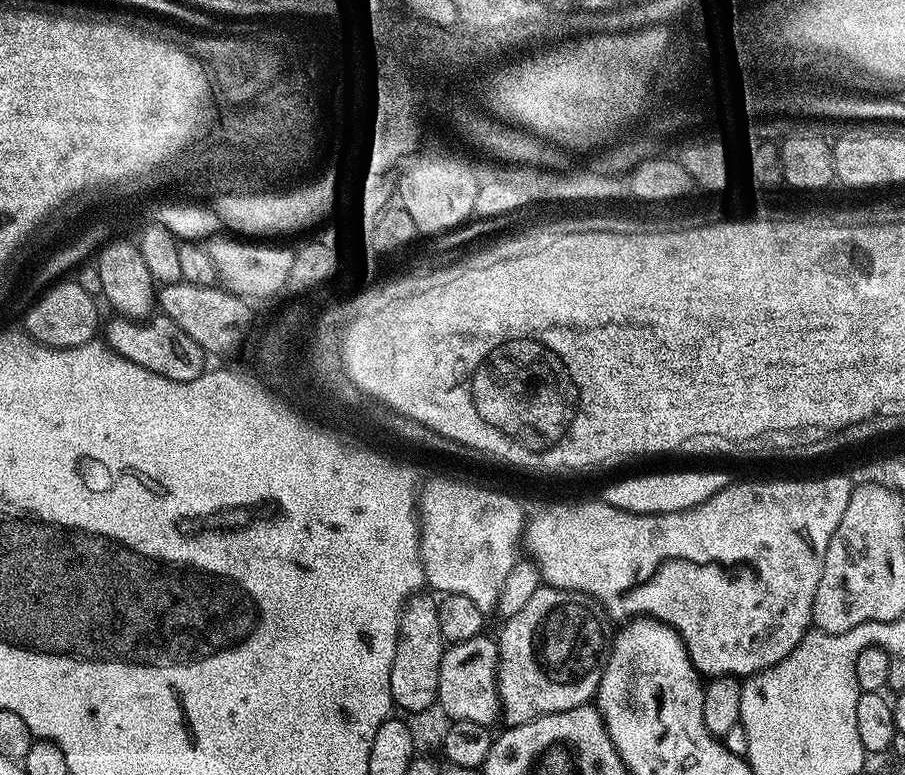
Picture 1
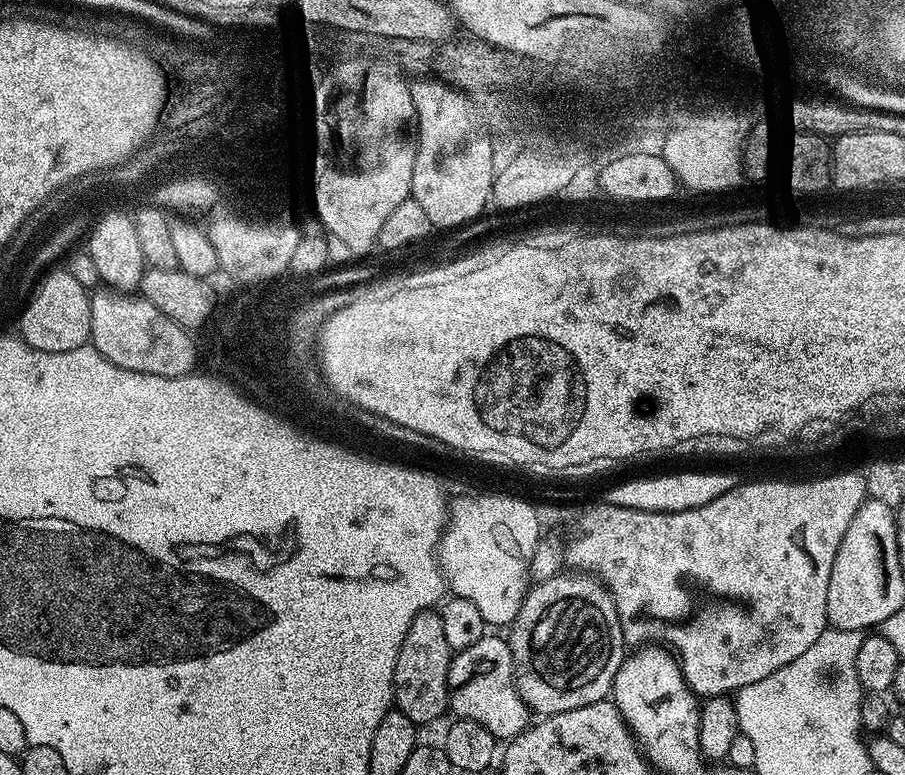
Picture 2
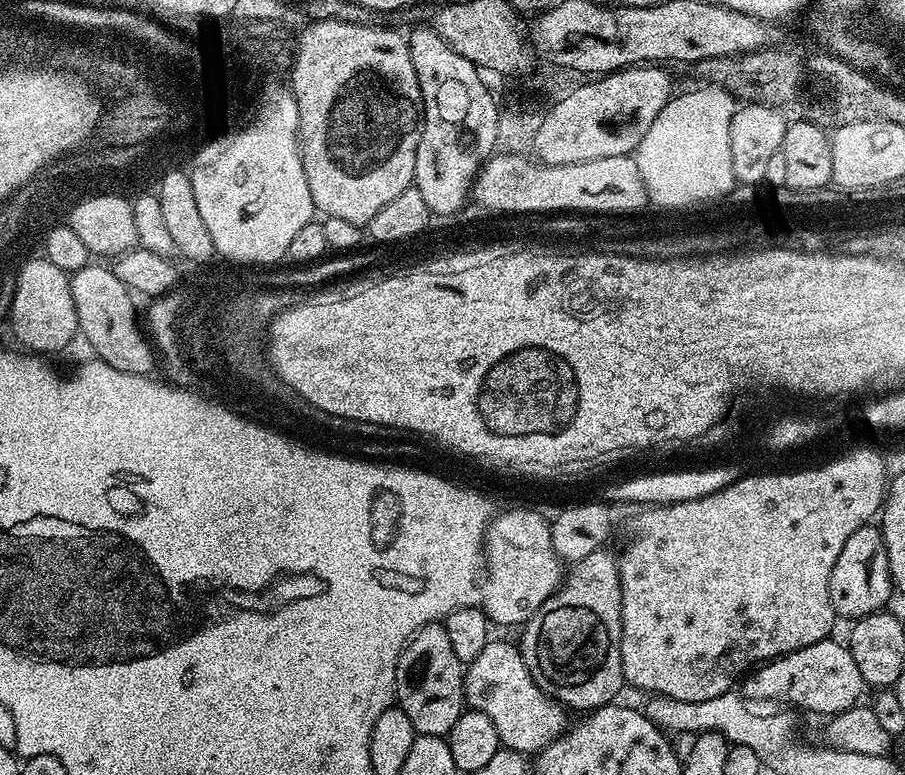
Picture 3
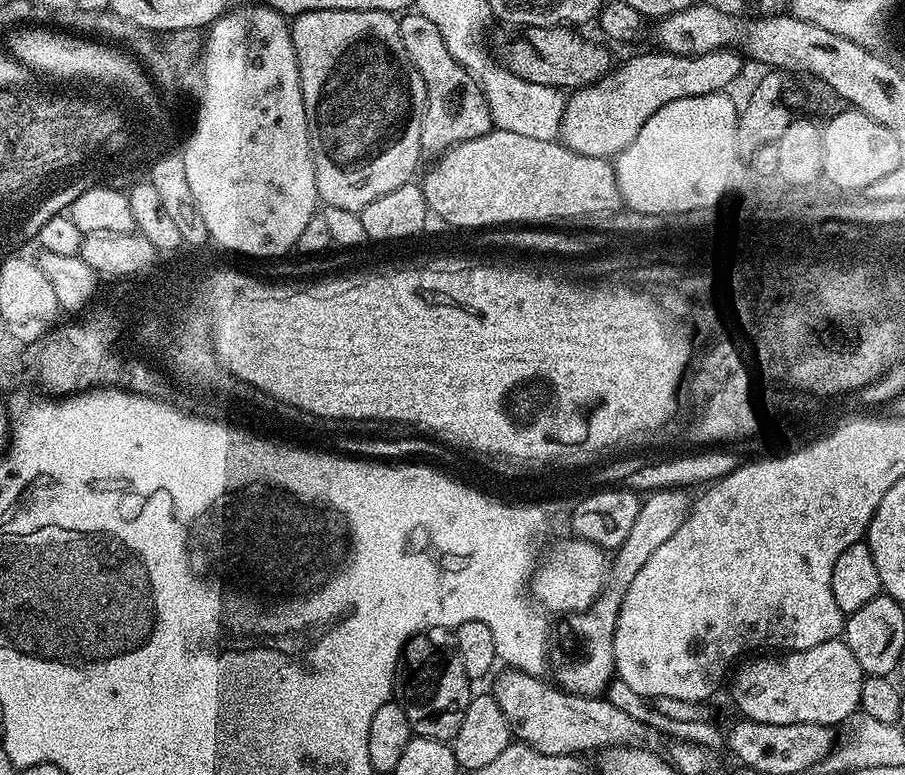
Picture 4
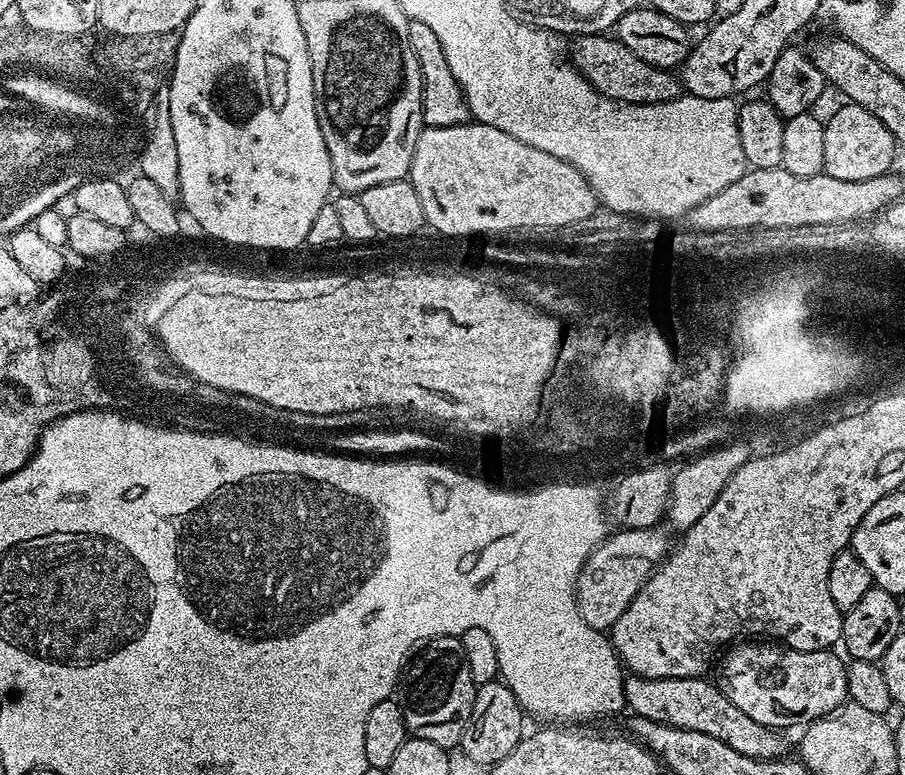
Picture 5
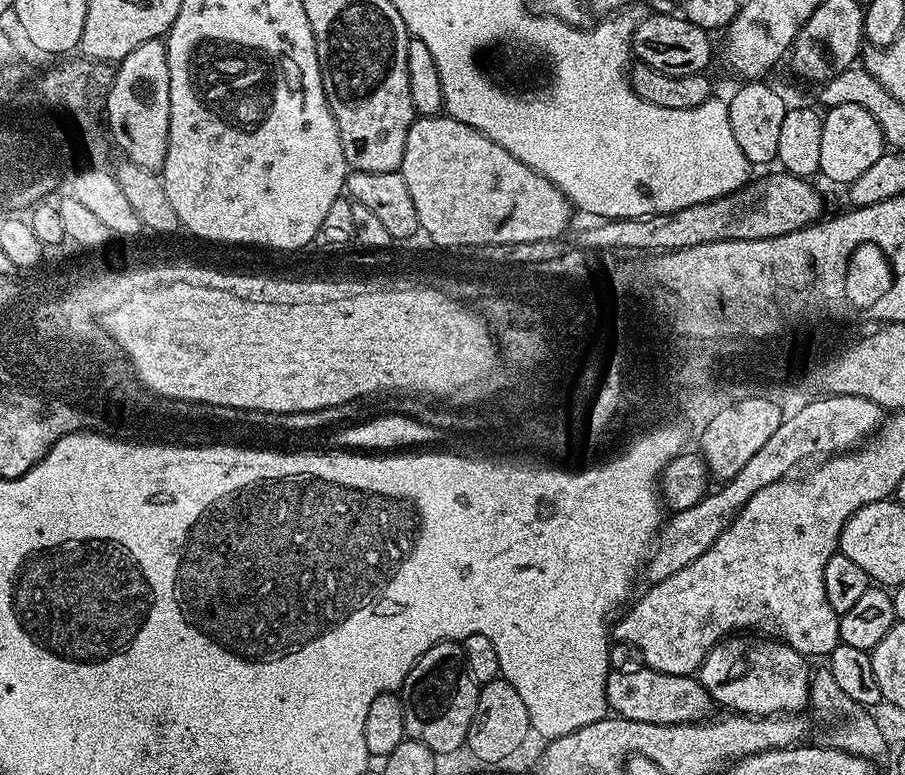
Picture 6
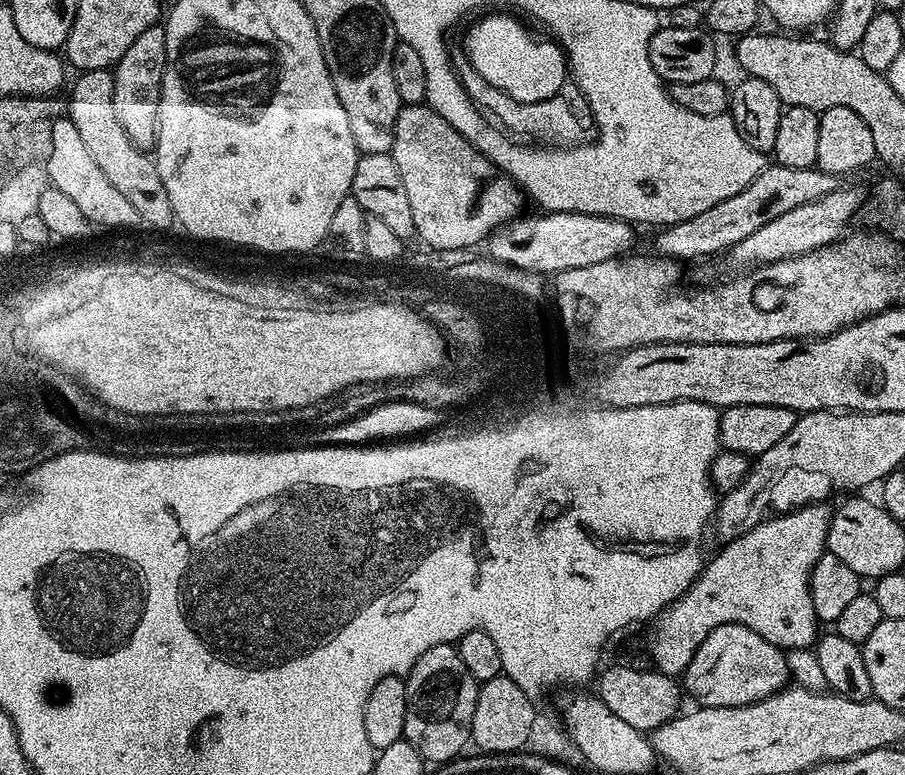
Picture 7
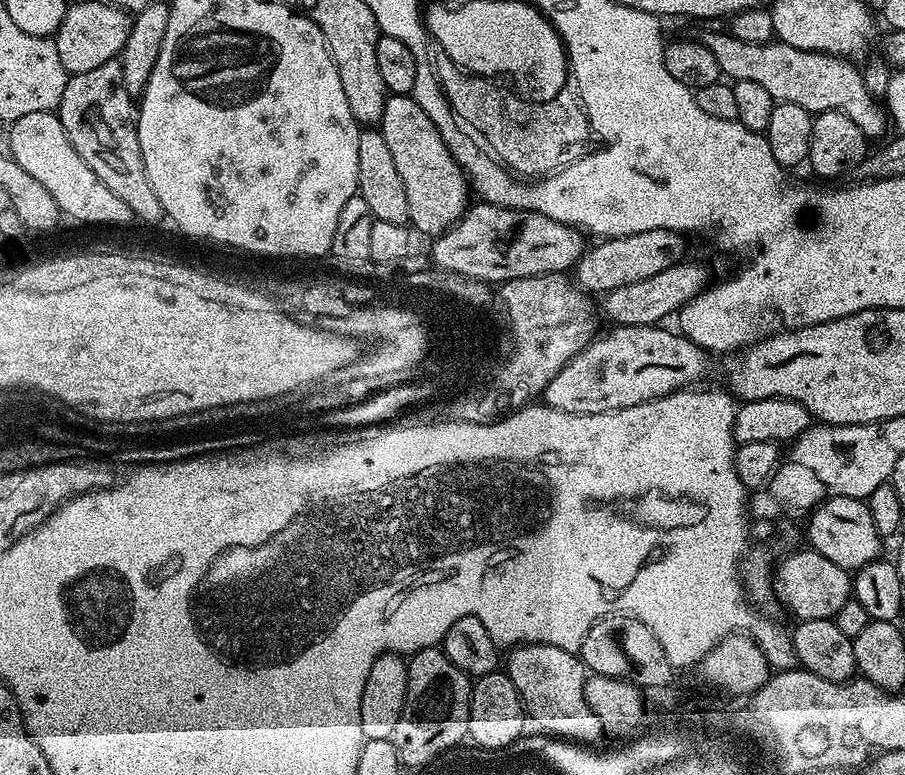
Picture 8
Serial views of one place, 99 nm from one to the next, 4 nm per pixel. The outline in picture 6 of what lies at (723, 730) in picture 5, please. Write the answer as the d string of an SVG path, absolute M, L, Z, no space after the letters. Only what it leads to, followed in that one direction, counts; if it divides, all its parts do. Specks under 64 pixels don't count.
M647 666L633 672L609 671L606 698L609 709L624 720L655 724L695 724L713 715L714 701L695 675L662 674Z

